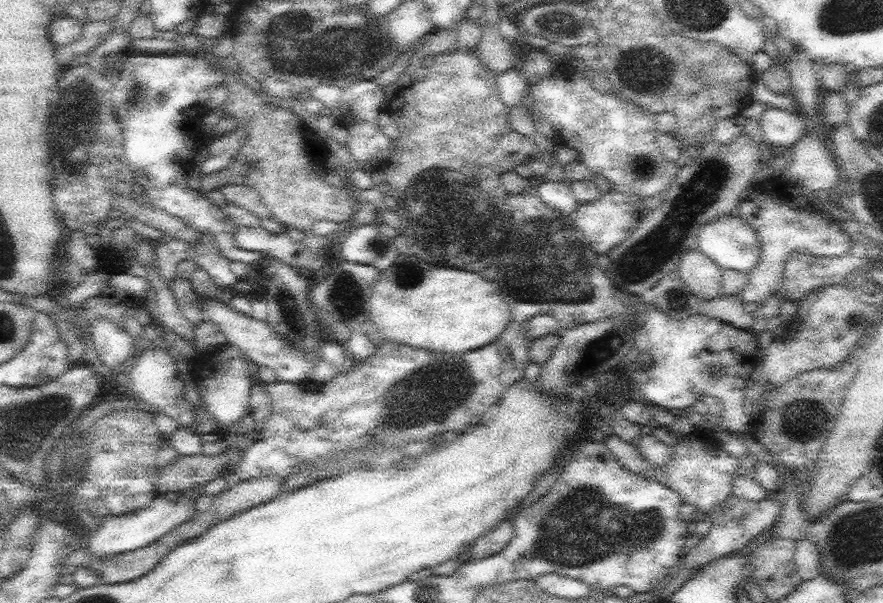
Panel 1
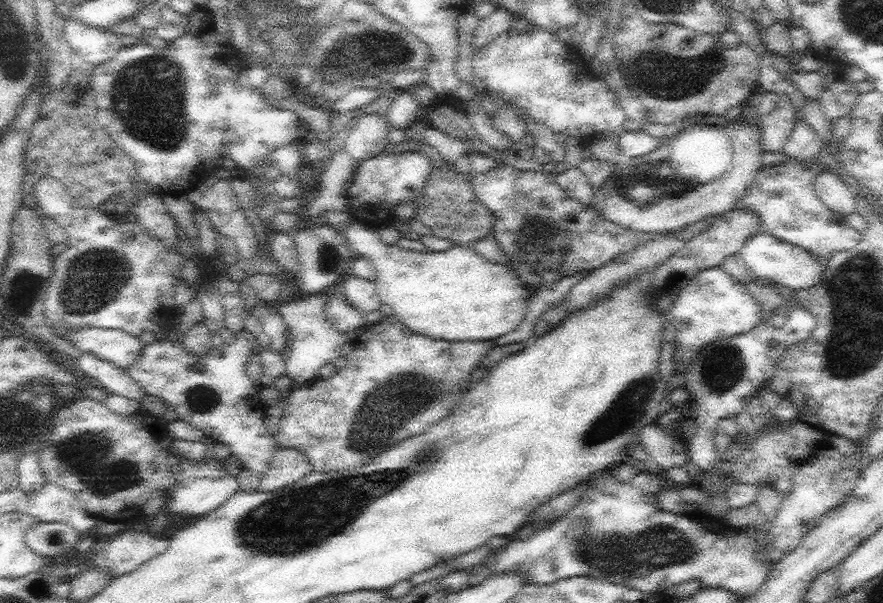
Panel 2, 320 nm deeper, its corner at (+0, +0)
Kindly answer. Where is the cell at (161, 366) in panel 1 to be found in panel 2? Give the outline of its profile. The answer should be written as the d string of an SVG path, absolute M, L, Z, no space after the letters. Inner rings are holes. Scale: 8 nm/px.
M82 328L68 331L65 336L80 352L91 352L102 360L110 360L119 367L129 366L146 346L138 336L120 329Z

